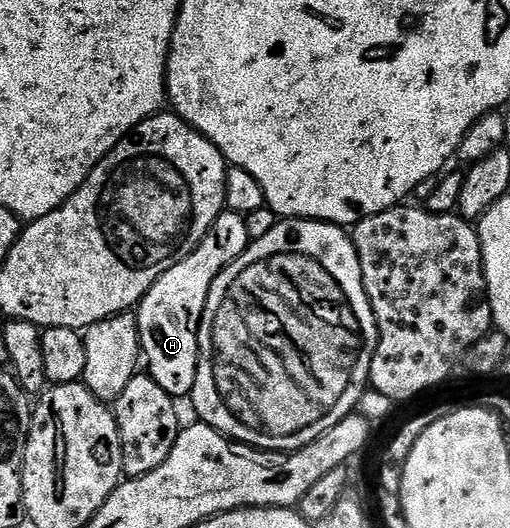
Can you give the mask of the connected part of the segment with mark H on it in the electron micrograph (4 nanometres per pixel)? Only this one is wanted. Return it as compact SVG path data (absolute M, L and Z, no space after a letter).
M225 209L214 220L206 236L174 268L170 268L144 293L135 311L140 329L140 349L143 361L148 362L147 373L173 400L189 397L194 388L196 369L200 359L200 321L210 296L210 288L231 262L238 260L248 246L244 215Z

